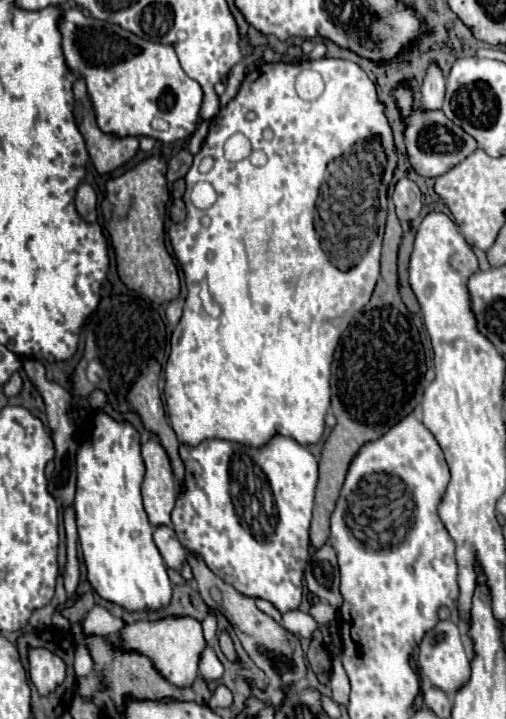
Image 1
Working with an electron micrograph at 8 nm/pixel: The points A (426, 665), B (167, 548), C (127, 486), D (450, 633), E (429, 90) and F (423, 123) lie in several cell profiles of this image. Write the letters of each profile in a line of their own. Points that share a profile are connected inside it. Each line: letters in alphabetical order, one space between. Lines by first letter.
A D
B
C
E
F

